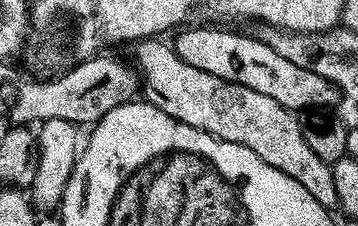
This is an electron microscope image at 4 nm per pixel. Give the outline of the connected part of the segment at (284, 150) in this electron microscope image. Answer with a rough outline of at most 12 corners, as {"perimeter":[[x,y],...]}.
{"perimeter":[[163,39],[134,46],[153,107],[249,147],[313,199],[331,165],[277,99],[197,71]]}

